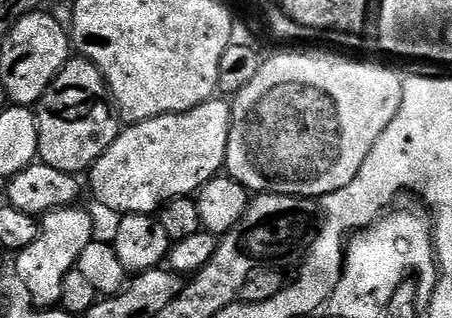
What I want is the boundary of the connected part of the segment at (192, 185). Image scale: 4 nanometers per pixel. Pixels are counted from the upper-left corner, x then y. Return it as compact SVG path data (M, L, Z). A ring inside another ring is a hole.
M222 98L205 100L187 112L131 123L119 131L112 146L108 146L108 150L104 150L104 154L100 154L98 161L88 169L90 192L108 211L132 216L154 214L170 200L193 197L199 188L225 169L229 129L230 104Z

